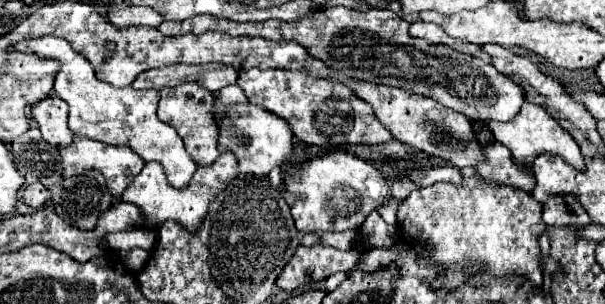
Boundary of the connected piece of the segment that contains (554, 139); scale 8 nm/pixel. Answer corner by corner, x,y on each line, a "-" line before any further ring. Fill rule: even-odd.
528,100
522,104
520,112
518,112
512,120
508,120
508,122
494,122
494,120
492,120
492,122
488,122
488,126
490,126
494,138
496,138
500,144
508,146
510,152
512,152
512,158
514,158
518,164
522,164
522,166
532,166
532,162
534,162
534,158
536,158
538,154
542,154
542,152
552,152
552,154
558,154
564,162
568,162
568,164
574,166
576,170
586,170
584,158
582,158
582,154
578,152
578,144
574,142
574,138
572,138
568,132
564,132
540,106
536,106
536,104
528,102

